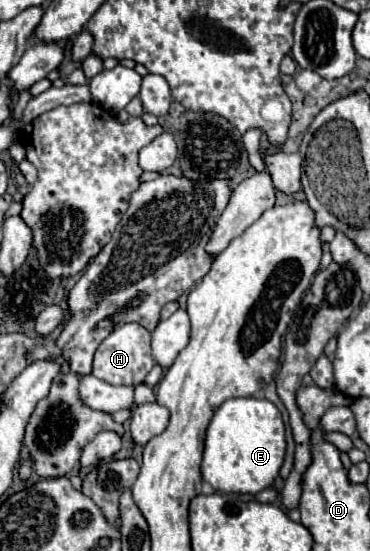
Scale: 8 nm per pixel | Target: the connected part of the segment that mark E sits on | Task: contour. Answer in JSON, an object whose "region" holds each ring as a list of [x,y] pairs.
{"region":[[[231,398],[215,410],[207,428],[201,474],[217,492],[257,494],[269,488],[279,476],[283,458],[285,424],[281,412],[265,398]]]}

